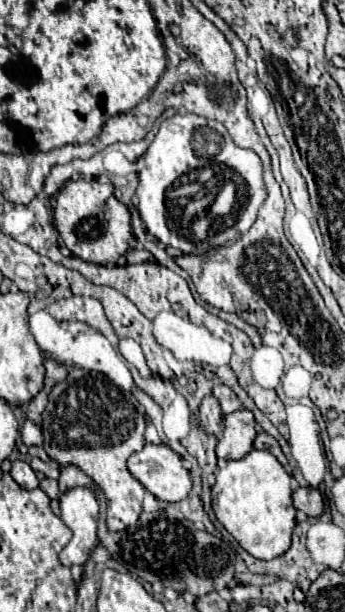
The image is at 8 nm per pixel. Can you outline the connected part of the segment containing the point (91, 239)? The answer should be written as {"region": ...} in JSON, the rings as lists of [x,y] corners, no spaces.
{"region":[[[77,179],[67,181],[57,195],[57,205],[53,209],[53,225],[63,241],[63,245],[79,259],[105,265],[123,263],[123,255],[131,239],[131,215],[123,203],[113,197],[113,185],[101,183],[97,179]]]}

